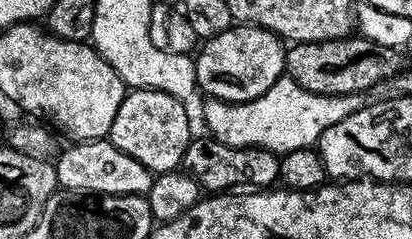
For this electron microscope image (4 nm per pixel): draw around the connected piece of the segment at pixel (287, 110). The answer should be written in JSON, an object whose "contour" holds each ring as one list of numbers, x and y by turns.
{"contour":[[286,77,278,79,261,97,253,101,241,103,221,102,219,99,207,99,203,107,203,119,209,129,208,134,222,144,233,145,234,147,260,147,266,151,273,151,281,156,285,153,293,153,293,149,302,147,315,147,318,144,321,133,329,129,329,125,337,125,349,117,349,113,357,113,365,102,363,95,318,95,309,93,309,89,301,89,297,81]]}

